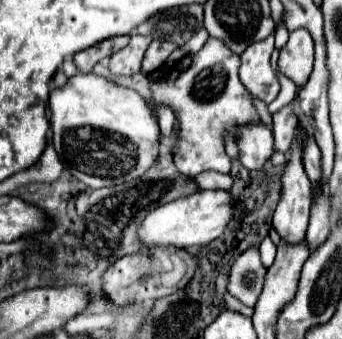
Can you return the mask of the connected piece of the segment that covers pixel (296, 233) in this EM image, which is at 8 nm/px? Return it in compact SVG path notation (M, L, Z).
M296 137L290 161L282 177L282 199L276 207L272 223L280 239L288 245L304 241L312 205L312 185L304 173L304 167L300 165L300 149L302 149L302 139Z

